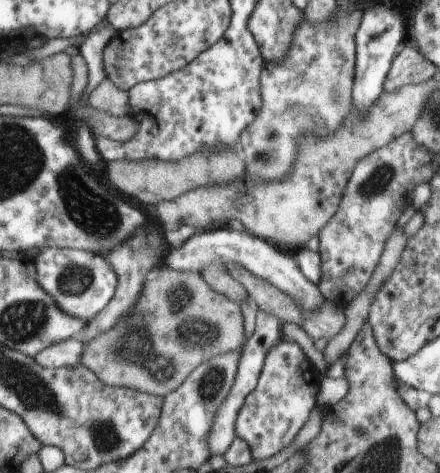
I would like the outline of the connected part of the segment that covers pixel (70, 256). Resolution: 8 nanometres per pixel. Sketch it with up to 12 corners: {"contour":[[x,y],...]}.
{"contour":[[43,248],[38,282],[84,323],[109,302],[111,264],[93,251]]}

